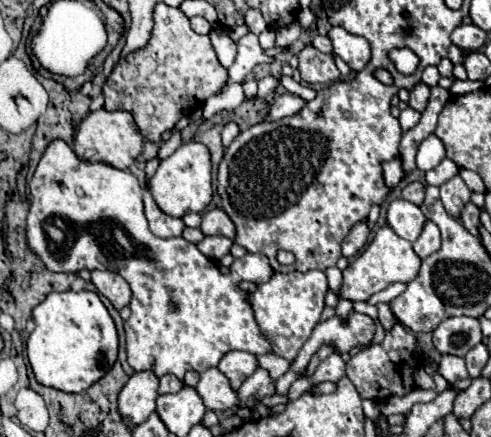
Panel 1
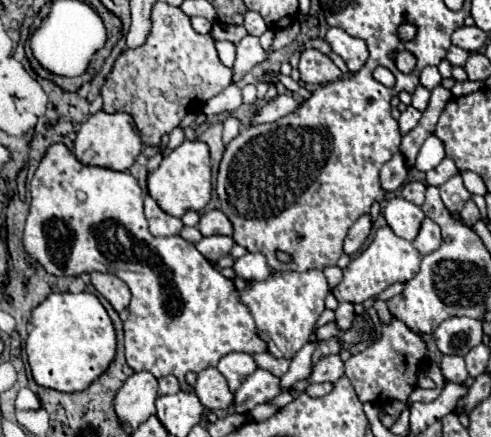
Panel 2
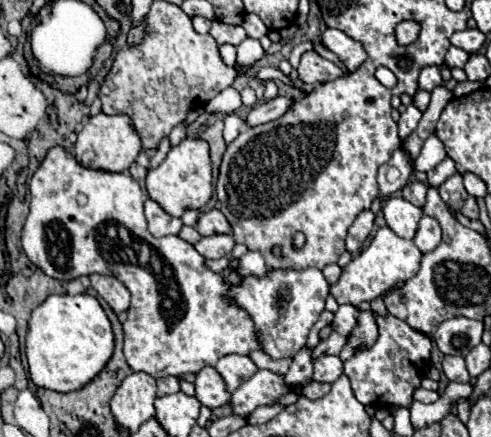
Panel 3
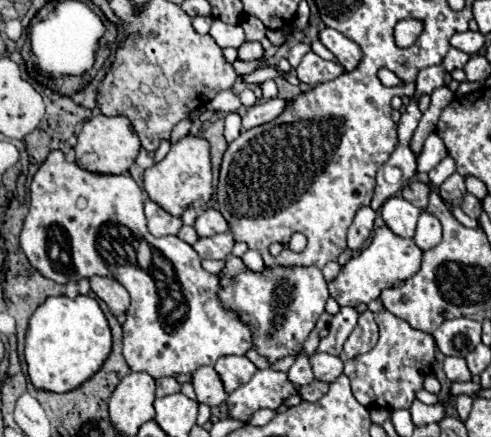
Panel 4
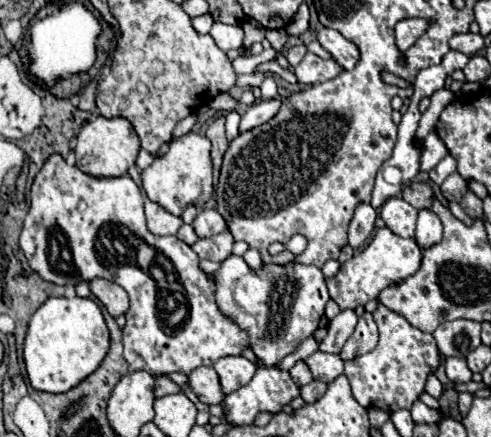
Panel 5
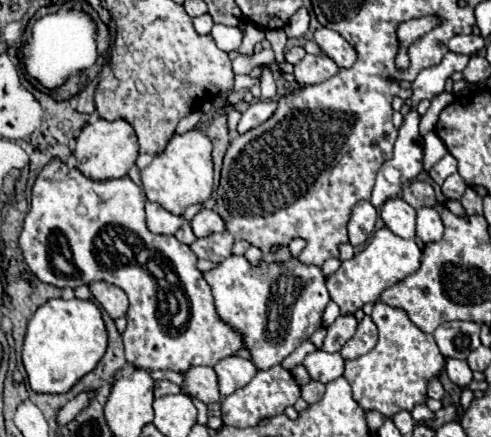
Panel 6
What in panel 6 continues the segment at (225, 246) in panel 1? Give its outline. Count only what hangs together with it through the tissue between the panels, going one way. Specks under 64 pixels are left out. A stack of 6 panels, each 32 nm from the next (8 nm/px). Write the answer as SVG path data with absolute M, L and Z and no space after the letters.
M220 232L220 234L212 234L208 238L198 238L194 244L190 244L190 248L198 258L206 258L206 260L212 260L218 264L220 260L224 260L232 254L232 244L234 244L232 234Z

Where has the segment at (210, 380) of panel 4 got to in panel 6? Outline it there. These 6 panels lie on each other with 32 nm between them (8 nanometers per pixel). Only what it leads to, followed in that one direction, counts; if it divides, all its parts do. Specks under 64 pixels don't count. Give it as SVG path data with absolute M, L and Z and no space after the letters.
M196 366L190 368L184 374L184 392L190 396L196 396L204 404L220 402L220 390L218 390L218 376L214 368L208 366Z

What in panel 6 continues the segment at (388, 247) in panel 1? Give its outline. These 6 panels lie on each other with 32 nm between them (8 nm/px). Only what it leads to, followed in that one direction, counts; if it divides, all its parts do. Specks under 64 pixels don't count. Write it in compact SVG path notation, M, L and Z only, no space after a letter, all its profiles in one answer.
M380 228L374 232L370 244L362 252L342 262L338 272L326 280L330 298L340 306L342 314L348 314L348 312L354 314L366 302L378 300L382 290L398 284L400 280L416 272L420 268L420 258L422 258L422 250L418 248L416 240L404 240L394 232L390 232L388 228Z

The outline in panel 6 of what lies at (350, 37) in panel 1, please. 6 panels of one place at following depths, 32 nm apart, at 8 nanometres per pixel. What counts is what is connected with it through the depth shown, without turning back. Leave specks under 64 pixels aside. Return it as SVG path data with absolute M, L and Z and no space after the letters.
M318 28L314 32L314 40L318 46L340 66L340 68L350 68L356 62L356 50L334 30L330 28Z

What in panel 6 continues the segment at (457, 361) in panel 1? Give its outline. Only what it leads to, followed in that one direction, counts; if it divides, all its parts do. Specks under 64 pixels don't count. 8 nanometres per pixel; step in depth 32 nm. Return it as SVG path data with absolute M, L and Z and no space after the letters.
M446 360L446 374L456 386L466 386L472 382L472 370L466 360Z

